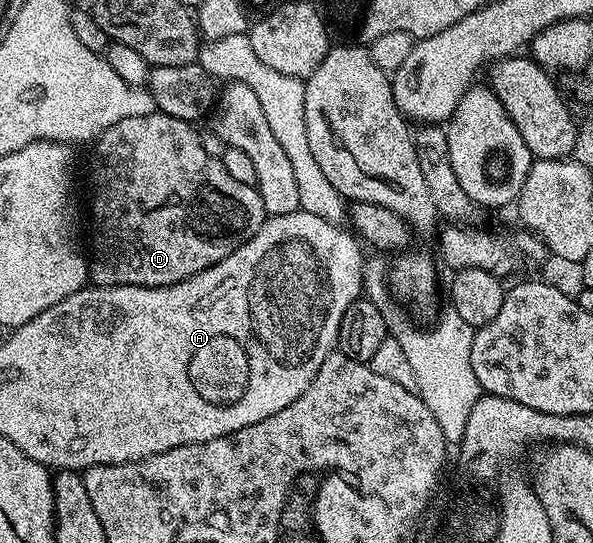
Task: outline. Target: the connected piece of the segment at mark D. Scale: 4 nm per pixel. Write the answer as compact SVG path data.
M158 111L149 115L141 115L133 119L121 119L113 123L106 131L96 137L93 142L95 158L91 161L91 253L89 249L89 281L95 287L121 287L132 285L133 287L165 287L176 285L228 257L233 251L237 251L262 227L268 216L262 205L261 195L255 185L237 183L229 171L225 171L222 160L218 156L207 153L202 146L202 136L195 134L196 126L190 121L182 121Z

